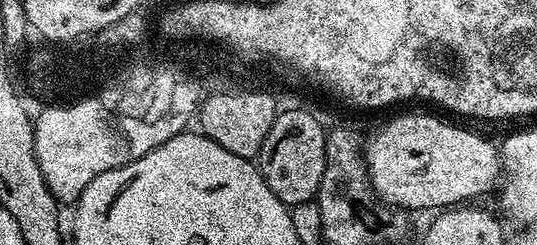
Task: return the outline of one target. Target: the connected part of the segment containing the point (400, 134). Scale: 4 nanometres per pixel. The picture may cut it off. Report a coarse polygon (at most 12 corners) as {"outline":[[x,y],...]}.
{"outline":[[398,115],[364,143],[394,209],[450,209],[499,186],[482,135]]}

